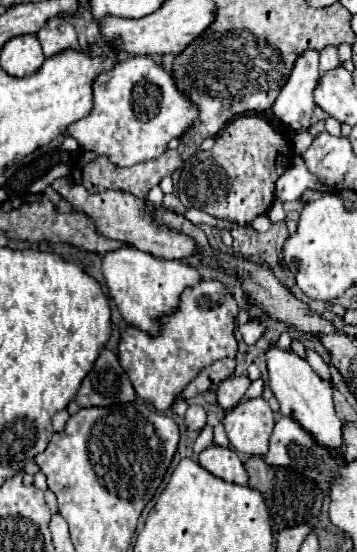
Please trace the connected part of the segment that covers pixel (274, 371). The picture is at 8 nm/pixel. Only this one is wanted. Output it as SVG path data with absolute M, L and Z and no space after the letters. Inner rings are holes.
M271 340L265 350L265 362L269 372L269 388L281 404L283 416L293 416L313 438L327 448L341 448L341 422L333 410L333 384L321 378L305 358L295 354L291 348L279 348L277 340Z

